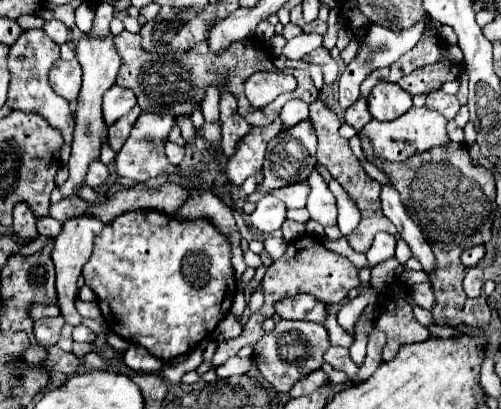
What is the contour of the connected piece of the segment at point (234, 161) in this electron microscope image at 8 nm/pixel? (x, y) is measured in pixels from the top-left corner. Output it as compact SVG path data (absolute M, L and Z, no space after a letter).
M277 118L271 126L251 128L251 132L241 140L235 156L231 156L225 166L225 174L233 186L241 186L253 174L257 174L257 180L261 180L265 148L269 140L277 136L279 130L281 122Z

